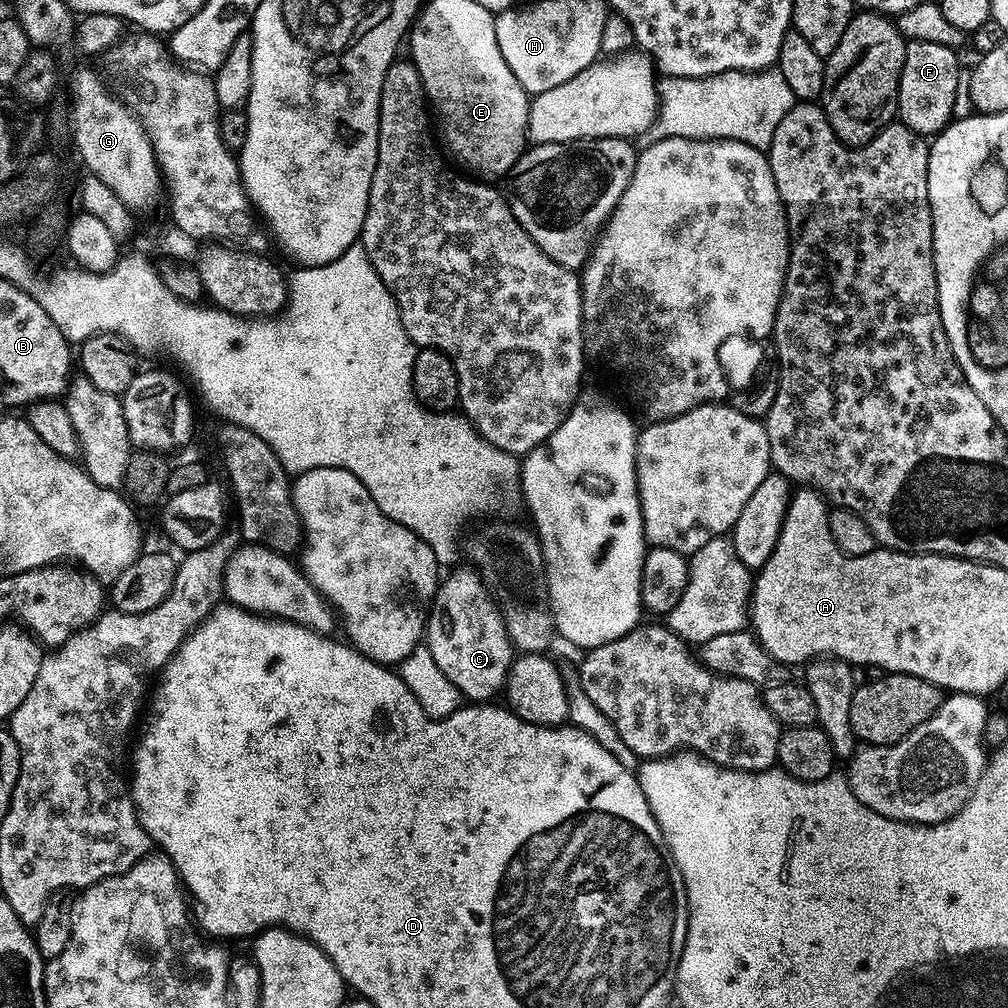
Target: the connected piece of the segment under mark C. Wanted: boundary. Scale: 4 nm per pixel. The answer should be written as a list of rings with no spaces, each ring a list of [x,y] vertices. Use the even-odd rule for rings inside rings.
[[[452,570],[448,577],[439,581],[436,589],[436,595],[432,598],[430,611],[426,617],[426,647],[430,650],[430,654],[434,654],[434,662],[438,662],[442,674],[446,674],[446,678],[450,678],[450,682],[454,682],[454,686],[458,686],[461,697],[468,702],[488,702],[493,698],[492,696],[500,696],[504,687],[504,681],[508,679],[508,668],[512,665],[514,659],[514,649],[508,641],[508,635],[504,629],[504,619],[501,618],[497,605],[490,599],[489,589],[486,587],[483,579],[479,575],[476,576],[472,572],[456,572],[460,570]]]

